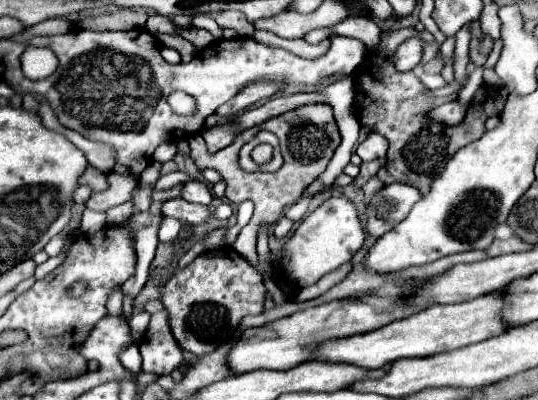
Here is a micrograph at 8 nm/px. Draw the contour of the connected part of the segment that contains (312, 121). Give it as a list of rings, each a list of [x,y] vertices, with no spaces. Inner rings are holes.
[[[305,104],[305,106],[299,106],[295,110],[285,112],[281,116],[275,116],[275,118],[271,118],[271,120],[259,124],[259,126],[253,126],[251,130],[241,132],[233,140],[233,144],[229,144],[227,148],[223,148],[215,154],[211,154],[207,150],[207,144],[201,138],[201,134],[193,134],[187,142],[191,146],[191,158],[197,164],[197,168],[213,168],[223,176],[223,180],[227,184],[225,196],[231,202],[251,200],[255,204],[253,218],[249,220],[249,224],[245,228],[241,228],[233,248],[245,260],[249,260],[249,264],[259,268],[257,266],[257,252],[255,252],[259,230],[263,226],[273,226],[281,218],[281,214],[285,212],[285,206],[291,206],[301,198],[303,190],[325,170],[327,162],[331,160],[335,148],[341,142],[341,136],[339,136],[339,130],[337,130],[337,124],[335,124],[335,118],[333,118],[333,110],[331,110],[329,104]],[[259,130],[269,130],[279,138],[281,154],[283,154],[283,166],[277,172],[245,172],[239,166],[241,146],[245,142],[249,142]]]

